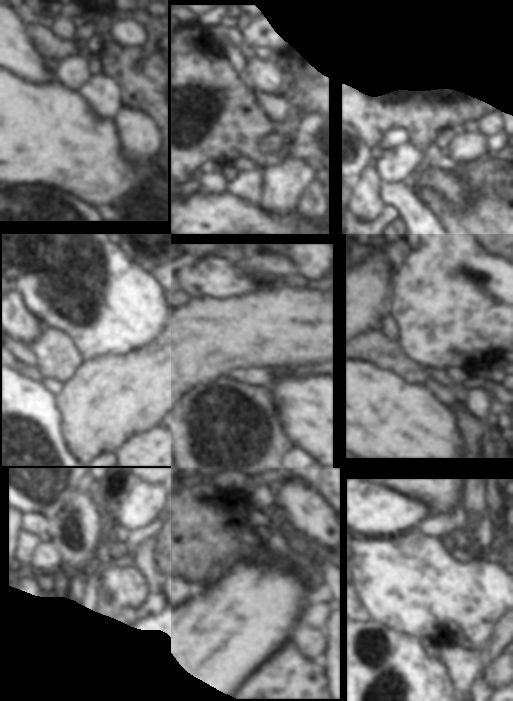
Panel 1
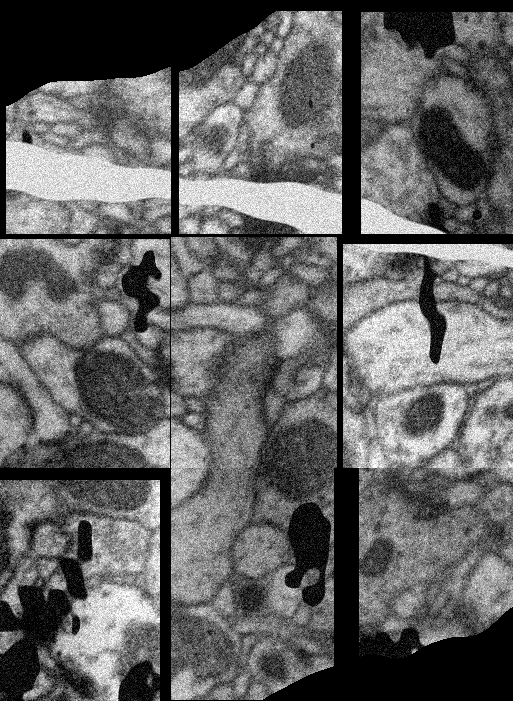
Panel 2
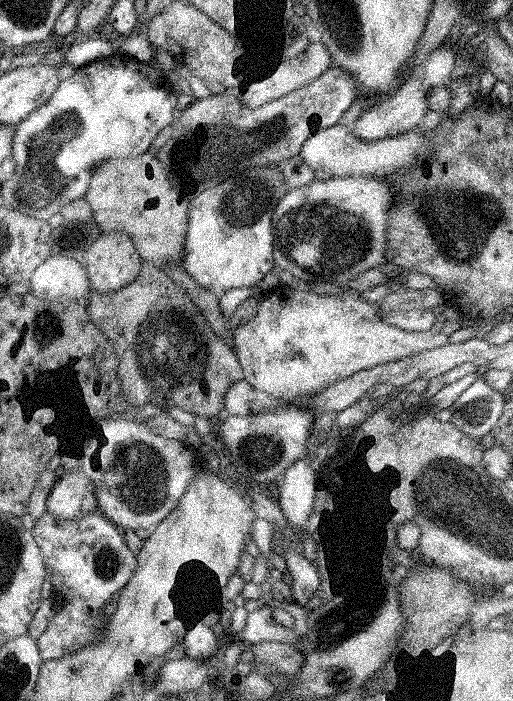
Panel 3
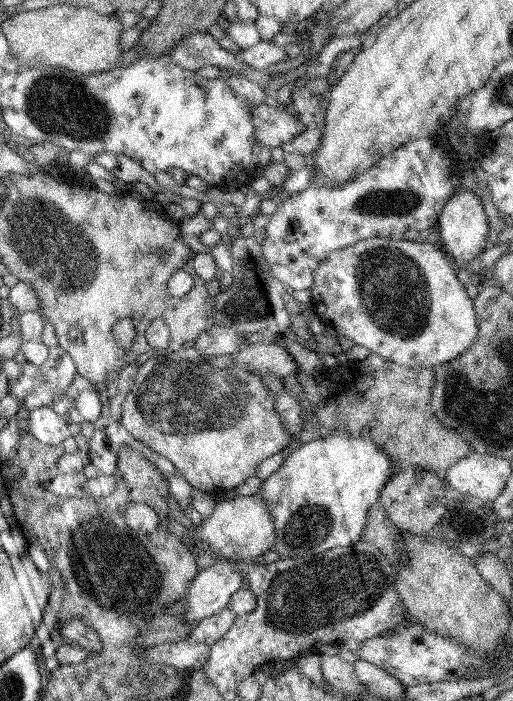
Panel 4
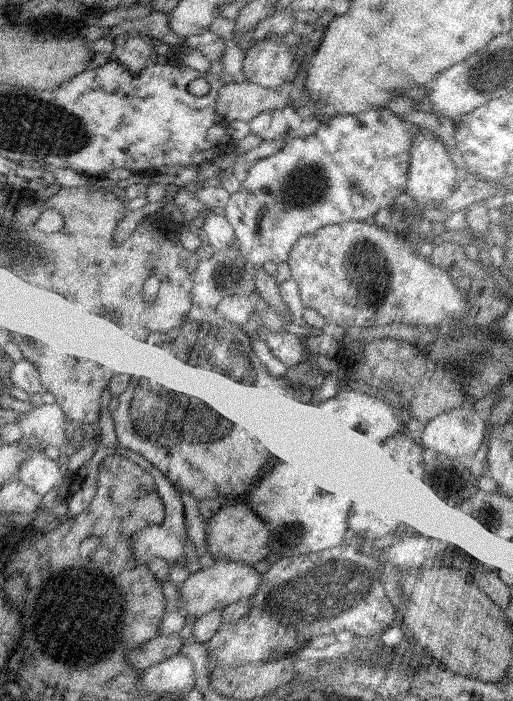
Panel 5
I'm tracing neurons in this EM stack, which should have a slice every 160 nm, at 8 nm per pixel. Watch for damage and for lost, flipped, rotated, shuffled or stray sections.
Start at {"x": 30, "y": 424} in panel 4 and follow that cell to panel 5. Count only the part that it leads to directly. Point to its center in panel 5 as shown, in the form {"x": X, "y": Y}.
{"x": 36, "y": 471}

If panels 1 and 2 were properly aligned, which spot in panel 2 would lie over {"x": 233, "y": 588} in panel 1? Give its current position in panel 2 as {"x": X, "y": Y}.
{"x": 428, "y": 560}

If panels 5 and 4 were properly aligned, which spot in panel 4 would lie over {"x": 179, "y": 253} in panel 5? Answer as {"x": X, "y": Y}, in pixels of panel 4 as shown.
{"x": 189, "y": 286}

